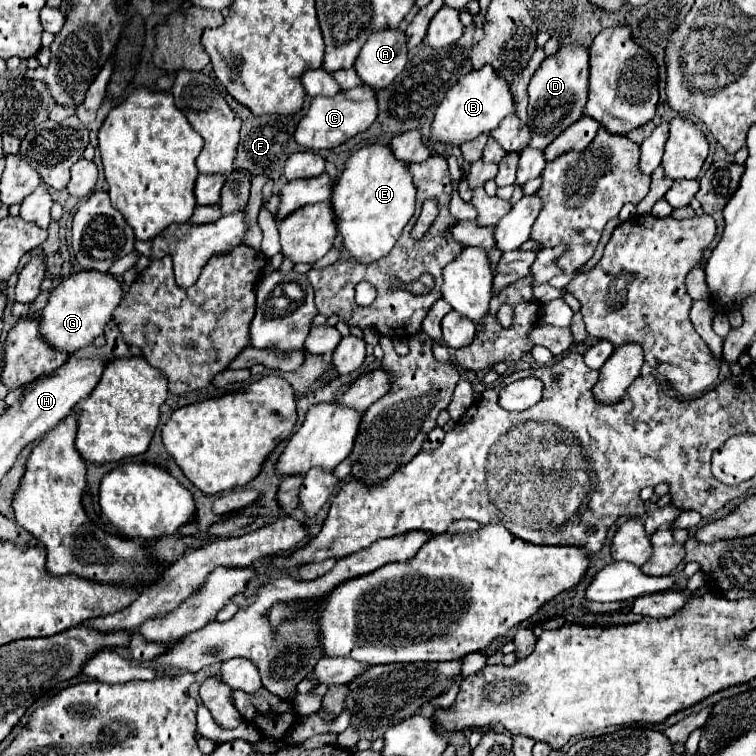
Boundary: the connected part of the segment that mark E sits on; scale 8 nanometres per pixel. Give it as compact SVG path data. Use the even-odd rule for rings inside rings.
M368 144L356 150L344 164L332 192L332 204L338 216L338 232L344 238L344 250L360 262L376 262L392 250L402 228L414 214L416 186L408 164L392 154L388 144Z

